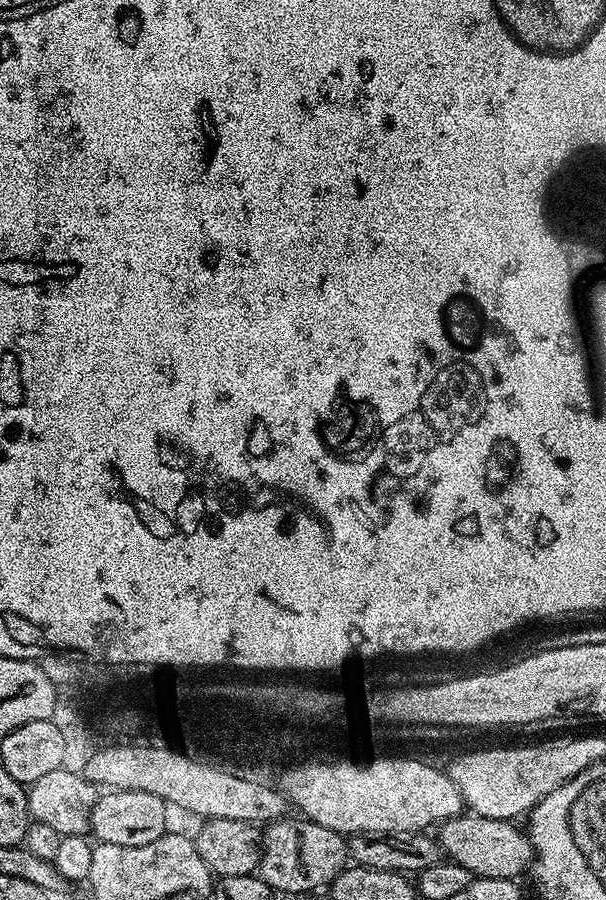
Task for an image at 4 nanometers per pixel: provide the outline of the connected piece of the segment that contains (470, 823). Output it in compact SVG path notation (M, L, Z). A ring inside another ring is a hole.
M461 814L445 820L438 828L438 843L443 855L451 863L466 866L473 877L502 878L516 880L529 871L534 859L532 843L523 831L516 829L511 820L482 818L475 814Z

